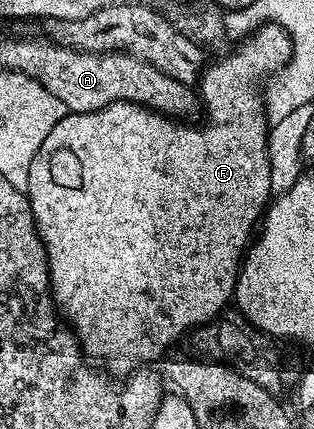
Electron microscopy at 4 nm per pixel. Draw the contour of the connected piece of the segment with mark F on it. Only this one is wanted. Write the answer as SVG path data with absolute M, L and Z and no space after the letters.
M263 24L263 26L256 29L251 36L245 36L243 40L239 41L235 46L232 46L232 49L228 52L228 56L222 57L221 60L214 61L213 64L211 61L211 63L205 67L198 81L198 96L199 99L203 101L202 108L208 111L208 117L205 118L204 124L177 122L173 117L165 116L163 112L154 112L142 107L140 104L131 104L125 100L115 100L110 106L106 106L102 110L94 110L93 112L68 112L56 123L54 130L50 130L50 134L46 134L46 139L42 142L42 146L38 146L38 154L34 154L34 162L30 162L30 178L28 179L26 195L32 207L32 217L36 223L36 229L42 238L44 249L48 252L48 271L52 278L52 299L56 301L57 309L66 317L67 323L74 329L76 339L79 340L80 347L83 348L85 357L91 358L93 361L109 360L110 363L117 364L120 368L128 368L124 370L135 370L141 366L147 365L149 362L156 362L152 360L158 359L157 361L159 361L161 357L165 355L163 352L166 351L187 328L189 328L189 330L195 330L203 325L210 324L229 307L230 301L233 299L236 291L236 278L240 274L242 257L245 255L246 249L250 244L250 237L253 235L258 221L263 217L270 203L270 197L273 195L272 183L270 182L270 170L272 167L270 166L270 158L268 157L268 129L270 125L268 116L264 112L264 97L262 95L261 85L273 74L279 72L291 57L292 40L288 37L288 31L277 24Z

